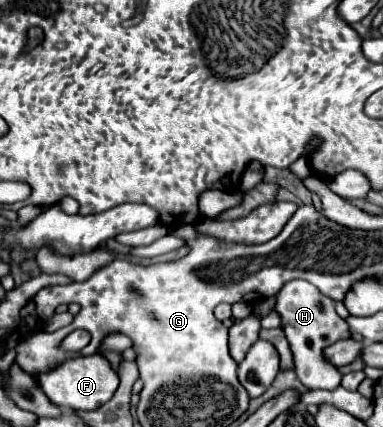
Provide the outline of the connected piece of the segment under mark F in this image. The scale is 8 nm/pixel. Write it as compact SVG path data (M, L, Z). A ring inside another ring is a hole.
M96 353L90 357L74 357L60 363L58 367L54 367L54 371L38 375L38 383L54 405L76 411L94 411L112 399L114 391L118 389L118 375L110 367L110 363L100 353Z

